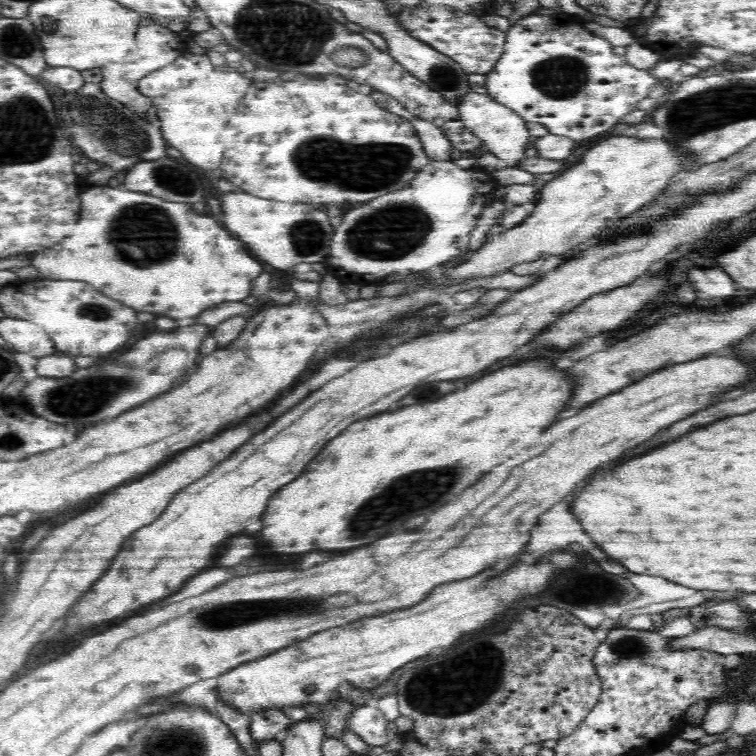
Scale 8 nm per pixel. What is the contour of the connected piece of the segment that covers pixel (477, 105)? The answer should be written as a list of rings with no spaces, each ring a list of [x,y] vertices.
[[[464,93],[456,102],[459,117],[469,131],[483,140],[486,150],[499,158],[499,167],[517,166],[521,160],[530,155],[532,136],[527,129],[527,121],[511,108],[496,102],[487,94]]]

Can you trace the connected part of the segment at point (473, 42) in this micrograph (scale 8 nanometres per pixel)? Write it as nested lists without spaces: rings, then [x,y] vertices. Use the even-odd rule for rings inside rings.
[[[417,6],[403,8],[399,24],[406,28],[416,40],[426,42],[438,52],[455,60],[466,74],[488,75],[505,50],[506,33],[490,28],[480,16],[448,10],[445,6]]]

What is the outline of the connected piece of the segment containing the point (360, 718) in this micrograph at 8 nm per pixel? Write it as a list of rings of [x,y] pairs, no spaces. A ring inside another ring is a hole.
[[[375,703],[353,707],[347,718],[347,728],[362,737],[371,748],[384,746],[393,734],[386,731],[388,719],[377,709]]]

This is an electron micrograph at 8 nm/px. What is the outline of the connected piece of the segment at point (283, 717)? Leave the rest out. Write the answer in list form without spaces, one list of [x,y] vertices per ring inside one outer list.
[[[266,708],[262,712],[256,712],[250,718],[249,729],[252,738],[259,741],[280,738],[294,722],[288,712],[282,714],[280,710],[274,710],[274,708]]]

